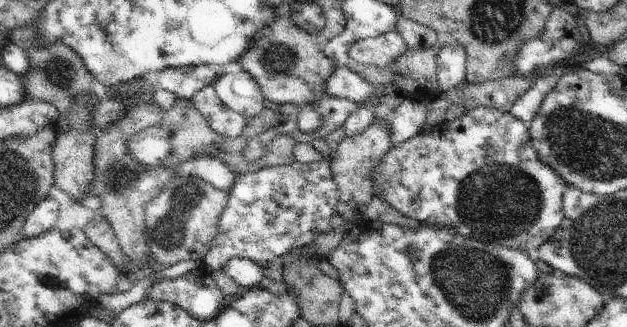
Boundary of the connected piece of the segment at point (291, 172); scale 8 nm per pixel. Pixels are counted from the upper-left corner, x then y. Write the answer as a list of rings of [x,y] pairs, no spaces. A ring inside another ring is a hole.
[[[317,161],[277,165],[238,176],[228,192],[228,203],[219,219],[219,232],[211,241],[210,251],[201,269],[209,272],[221,270],[233,257],[248,258],[264,266],[270,260],[287,259],[297,249],[311,245],[316,238],[330,229],[330,220],[340,197],[338,183],[334,179],[330,162]]]

